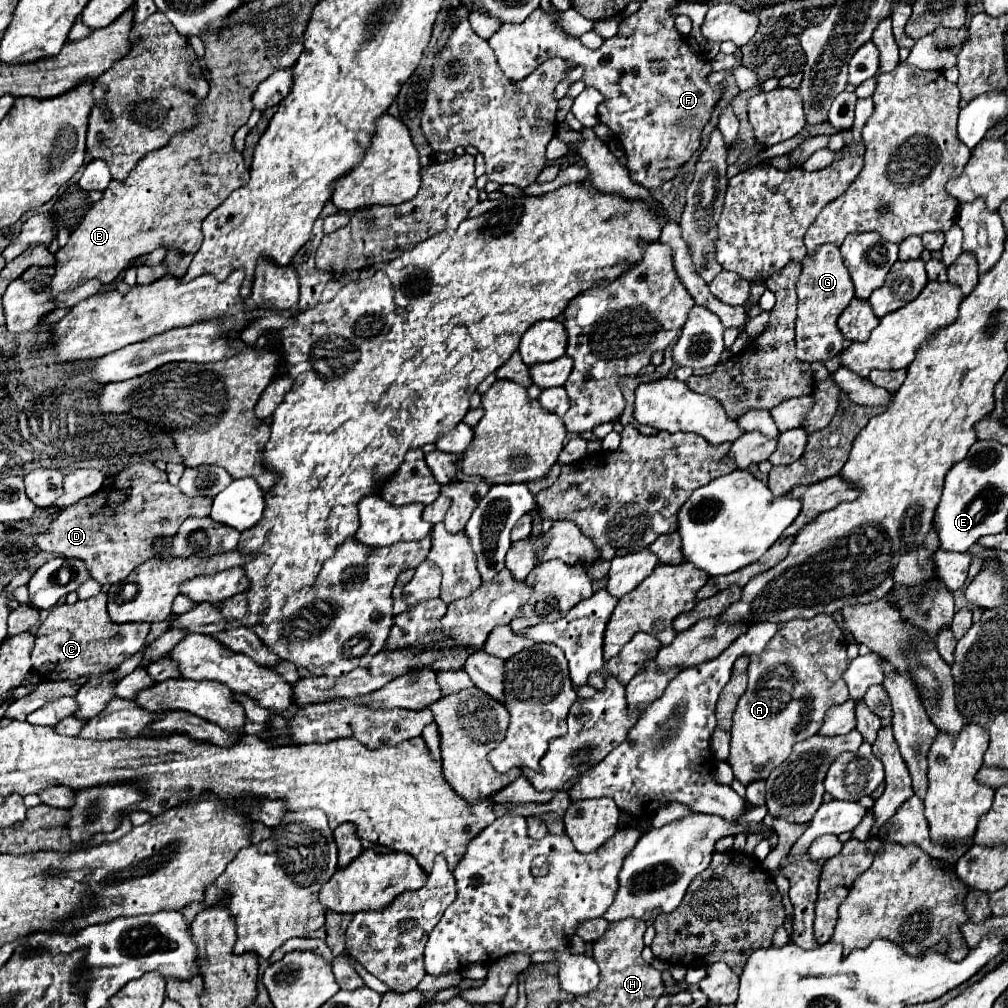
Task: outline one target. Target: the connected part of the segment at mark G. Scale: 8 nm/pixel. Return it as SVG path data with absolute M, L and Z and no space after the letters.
M822 244L812 258L802 262L802 274L796 284L798 316L796 316L796 356L804 362L826 362L842 352L844 336L836 326L838 316L854 298L854 284L834 244Z

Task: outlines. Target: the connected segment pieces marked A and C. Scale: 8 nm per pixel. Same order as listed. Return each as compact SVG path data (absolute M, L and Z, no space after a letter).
M818 614L810 620L784 622L766 650L750 660L748 688L738 700L732 718L728 764L736 780L744 786L752 780L766 780L768 774L788 758L796 742L818 732L824 712L830 706L838 706L850 698L846 682L842 680L842 672L848 668L848 644L834 618Z
M100 592L94 598L78 600L76 604L60 604L50 610L48 618L36 632L36 646L32 650L32 672L40 680L70 684L76 684L80 678L92 680L94 676L104 676L106 672L116 670L126 658L134 656L142 648L150 632L150 624L110 622L106 600L108 596Z

